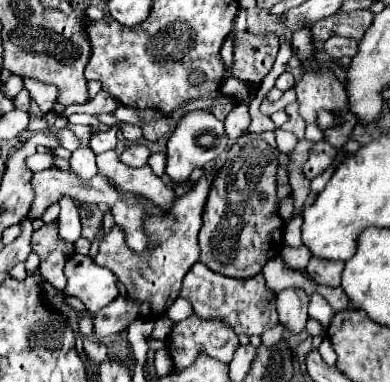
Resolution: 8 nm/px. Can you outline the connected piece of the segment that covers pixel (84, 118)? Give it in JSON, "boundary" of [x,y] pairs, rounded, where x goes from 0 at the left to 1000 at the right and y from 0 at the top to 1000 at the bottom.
{"boundary":[[[192,296],[192,301],[177,301],[172,306],[177,322],[208,322],[208,327],[249,327],[256,343],[269,343],[279,338],[279,330],[259,322],[244,301],[213,301],[213,296]]]}

